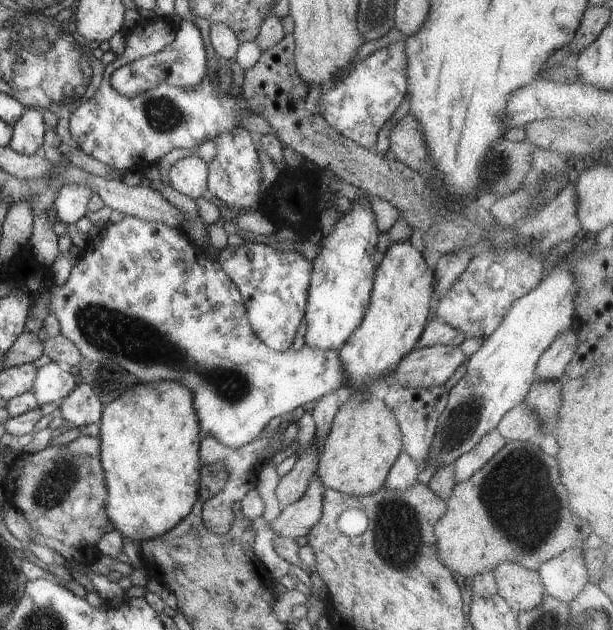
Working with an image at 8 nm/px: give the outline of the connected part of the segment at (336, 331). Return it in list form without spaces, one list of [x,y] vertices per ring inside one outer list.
[[[368,198],[352,203],[352,210],[348,214],[340,214],[335,229],[319,242],[321,250],[313,260],[313,271],[307,298],[306,314],[307,324],[305,334],[306,346],[321,351],[334,350],[343,347],[349,336],[362,324],[364,315],[370,304],[370,293],[373,287],[374,275],[377,268],[374,254],[380,230],[376,225],[376,218],[371,209]]]

